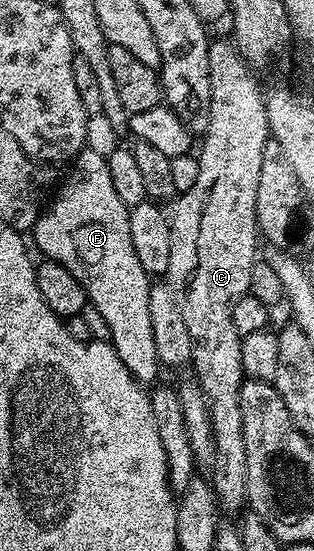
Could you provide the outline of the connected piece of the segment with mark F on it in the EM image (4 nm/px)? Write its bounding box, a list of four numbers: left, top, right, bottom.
[31,148,159,386]

